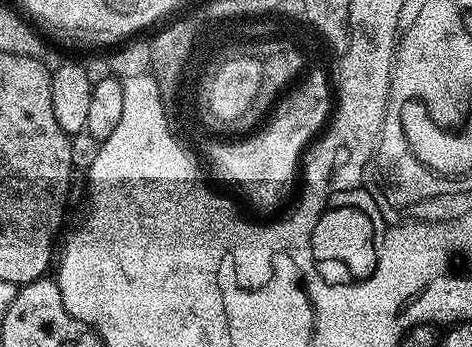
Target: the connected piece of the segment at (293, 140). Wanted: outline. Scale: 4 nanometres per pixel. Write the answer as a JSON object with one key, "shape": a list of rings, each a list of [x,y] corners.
{"shape":[[[311,71],[291,90],[284,95],[285,99],[281,98],[272,107],[267,118],[269,123],[254,129],[246,142],[241,145],[212,145],[203,150],[210,172],[221,182],[242,186],[257,206],[273,206],[288,192],[293,177],[296,174],[298,177],[307,140],[326,125],[331,114],[331,78],[329,82],[323,71]]]}

